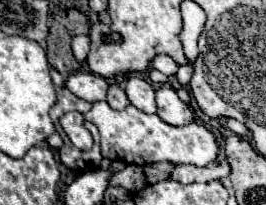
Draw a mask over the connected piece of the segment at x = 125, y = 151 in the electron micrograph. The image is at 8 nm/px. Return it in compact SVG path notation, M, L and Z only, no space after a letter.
M95 102L89 112L83 114L83 120L89 120L97 126L101 134L101 154L109 160L119 160L123 164L153 164L153 162L171 162L171 164L193 164L209 166L219 154L215 136L197 122L187 126L171 126L163 122L157 114L145 114L135 106L127 106L123 112L109 108L107 102Z

